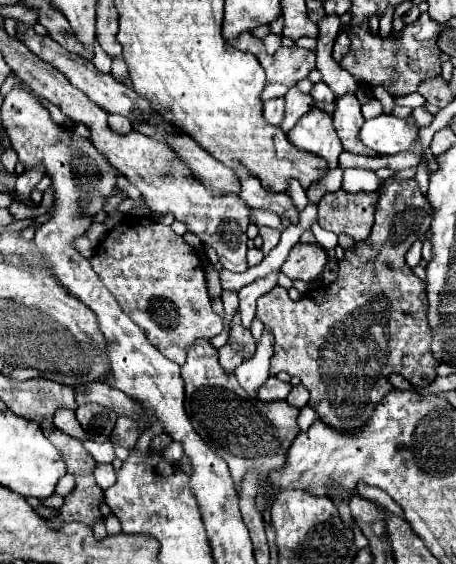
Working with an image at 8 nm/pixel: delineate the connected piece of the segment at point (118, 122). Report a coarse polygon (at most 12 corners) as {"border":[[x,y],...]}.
{"border":[[109,115],[109,125],[117,133],[131,131],[133,125],[127,117]]}

